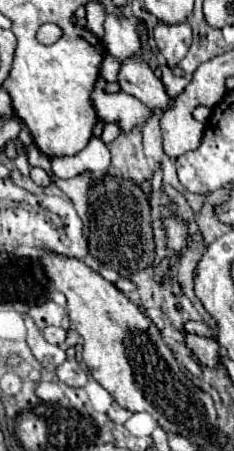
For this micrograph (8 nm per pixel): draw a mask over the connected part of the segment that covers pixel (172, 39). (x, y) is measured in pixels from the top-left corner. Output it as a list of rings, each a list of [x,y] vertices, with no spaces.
[[[158,22],[154,28],[154,40],[158,50],[168,60],[168,66],[174,68],[188,52],[192,42],[192,28],[188,22],[180,24],[164,24]]]

